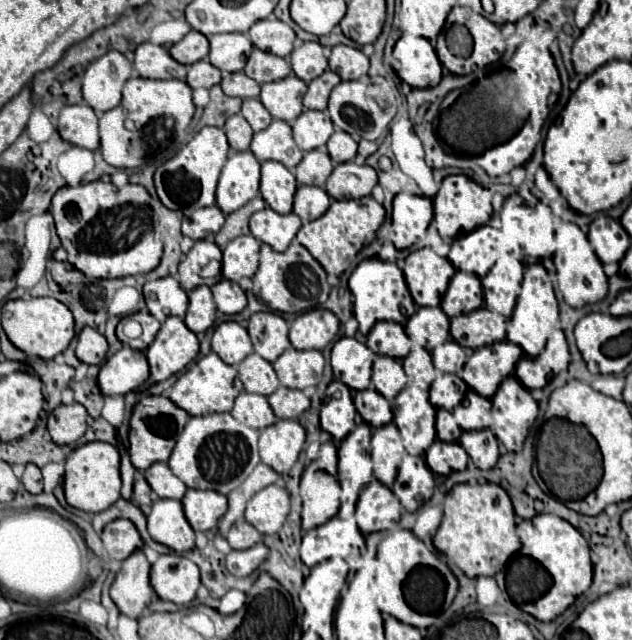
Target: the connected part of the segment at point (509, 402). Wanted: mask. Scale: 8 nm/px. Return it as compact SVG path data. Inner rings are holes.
M505 380L491 402L493 432L509 452L519 452L537 418L537 402L529 390L513 380Z

